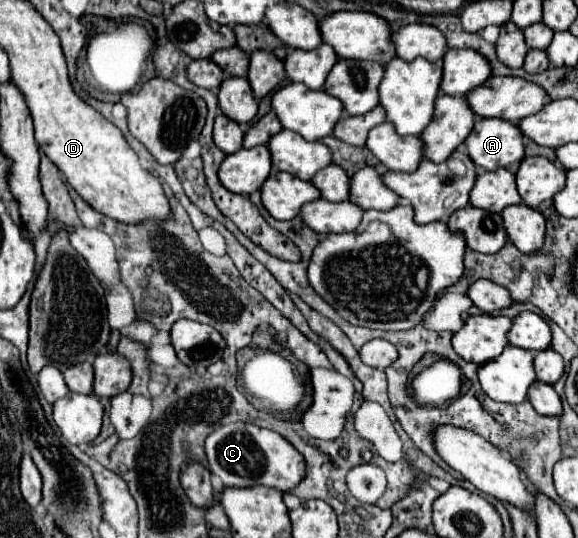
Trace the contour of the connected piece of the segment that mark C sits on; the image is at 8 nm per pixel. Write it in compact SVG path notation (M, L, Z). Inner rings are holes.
M234 422L216 428L206 438L206 456L210 472L216 474L224 486L232 488L270 486L288 492L304 478L302 454L282 434L268 428L258 428L256 424Z

